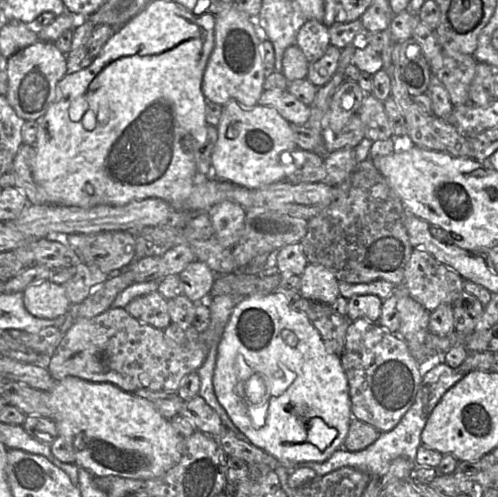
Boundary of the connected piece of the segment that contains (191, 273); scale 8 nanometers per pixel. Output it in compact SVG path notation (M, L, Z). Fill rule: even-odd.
M198 260L190 262L179 276L183 284L183 295L195 305L206 301L216 278L209 266Z

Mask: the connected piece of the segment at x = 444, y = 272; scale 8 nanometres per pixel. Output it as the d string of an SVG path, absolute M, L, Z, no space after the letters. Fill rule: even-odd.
M414 248L405 267L404 287L408 294L429 312L434 311L440 304L453 302L464 291L464 279L436 260L424 249Z

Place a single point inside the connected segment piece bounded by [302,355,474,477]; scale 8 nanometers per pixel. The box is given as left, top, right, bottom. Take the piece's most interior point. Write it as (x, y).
(404, 439)

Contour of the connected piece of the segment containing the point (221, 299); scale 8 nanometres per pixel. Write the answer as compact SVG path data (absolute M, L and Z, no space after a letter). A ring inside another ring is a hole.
M224 294L210 297L210 323L207 329L199 334L200 340L196 344L176 345L168 339L164 330L141 323L126 311L125 308L111 306L101 314L90 319L77 319L62 335L62 339L53 352L47 370L55 381L73 376L95 383L112 383L121 390L134 393L138 389L146 388L153 391L175 391L179 389L184 379L191 373L198 371L204 363L208 350L213 343L219 343L233 308L247 296L241 294Z

